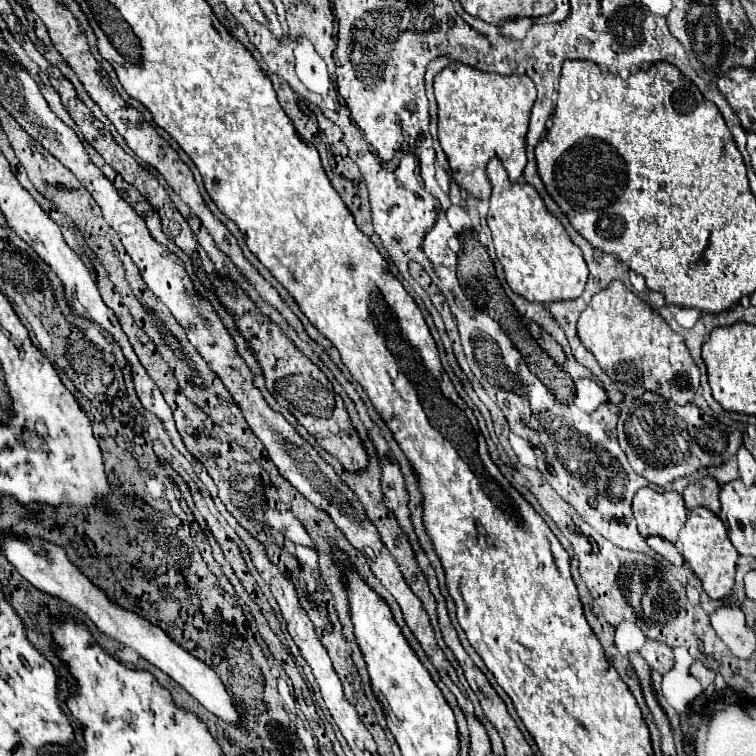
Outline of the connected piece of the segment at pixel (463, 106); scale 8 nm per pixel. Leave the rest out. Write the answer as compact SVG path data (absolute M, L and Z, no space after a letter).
M454 61L434 77L434 95L438 101L438 139L450 161L454 181L476 199L488 199L486 165L492 157L504 163L510 181L518 181L526 167L526 133L536 101L532 79L526 75L484 73Z

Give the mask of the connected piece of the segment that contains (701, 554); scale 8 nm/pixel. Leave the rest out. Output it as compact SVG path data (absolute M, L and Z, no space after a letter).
M706 507L692 509L688 513L688 519L686 519L682 531L680 531L680 543L682 543L684 563L702 581L708 597L710 599L728 597L734 587L734 569L736 569L738 551L730 543L728 531L726 531L726 525L722 523L722 519L716 513L710 513L710 509L706 509Z

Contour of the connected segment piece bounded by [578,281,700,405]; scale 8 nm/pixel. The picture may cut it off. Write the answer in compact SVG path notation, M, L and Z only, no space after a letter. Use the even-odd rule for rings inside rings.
M612 281L592 297L578 319L578 335L624 395L656 391L666 399L674 399L678 405L686 405L700 387L700 371L684 339L670 329L656 309L636 297L622 281Z

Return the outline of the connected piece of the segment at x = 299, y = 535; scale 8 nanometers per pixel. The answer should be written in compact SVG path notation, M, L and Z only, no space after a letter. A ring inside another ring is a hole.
M288 509L286 511L266 511L266 521L268 525L272 525L274 529L282 531L284 537L292 539L294 543L298 545L304 545L304 547L310 547L310 549L316 549L314 541L310 539L310 535L306 533L304 525L298 521L298 517L294 517L294 513L290 513Z

